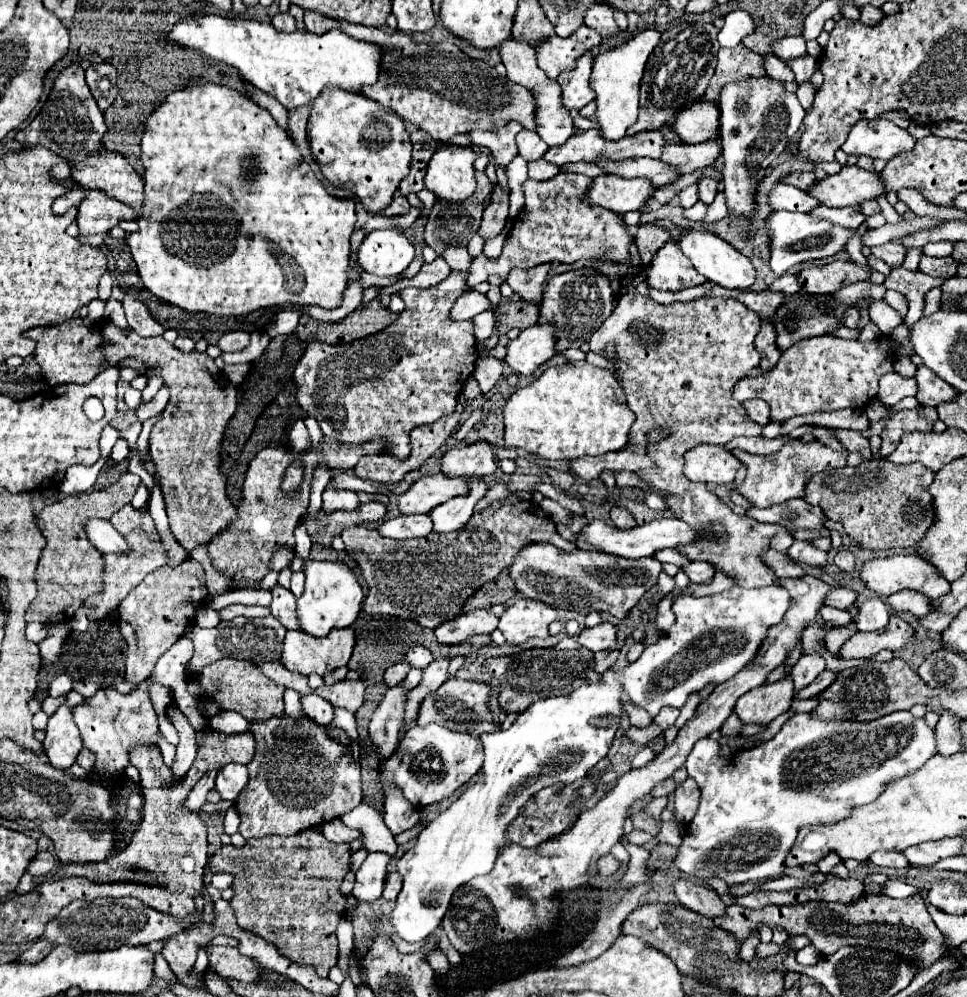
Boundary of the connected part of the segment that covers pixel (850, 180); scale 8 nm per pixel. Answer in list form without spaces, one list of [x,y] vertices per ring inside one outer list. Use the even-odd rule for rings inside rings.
[[[845,165],[839,175],[825,177],[809,189],[809,195],[827,207],[861,205],[863,201],[875,199],[881,193],[885,193],[883,177],[879,173],[859,169],[857,165]]]

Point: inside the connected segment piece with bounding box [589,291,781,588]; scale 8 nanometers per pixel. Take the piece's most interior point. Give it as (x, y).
(678, 363)

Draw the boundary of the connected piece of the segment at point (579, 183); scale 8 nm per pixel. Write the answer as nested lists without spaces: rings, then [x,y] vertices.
[[[559,173],[553,179],[537,183],[527,179],[523,183],[525,207],[513,219],[513,227],[505,239],[501,257],[493,261],[479,255],[467,269],[467,285],[475,287],[487,281],[489,275],[507,279],[507,273],[513,267],[529,269],[541,263],[575,263],[579,259],[629,263],[629,247],[635,243],[633,233],[629,233],[629,227],[621,215],[587,203],[583,199],[583,195],[587,195],[587,187],[591,187],[591,177],[577,173]]]

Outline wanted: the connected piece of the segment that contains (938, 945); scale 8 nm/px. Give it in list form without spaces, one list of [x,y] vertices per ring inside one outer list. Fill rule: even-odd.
[[[919,893],[907,899],[893,899],[887,895],[861,895],[851,905],[841,903],[797,903],[797,905],[767,905],[761,909],[747,909],[741,905],[727,907],[725,917],[715,919],[719,929],[731,931],[741,945],[751,933],[759,931],[759,923],[773,927],[783,927],[791,937],[805,935],[817,947],[817,951],[827,957],[835,953],[843,945],[865,945],[865,947],[881,947],[893,949],[909,961],[917,961],[919,971],[927,969],[931,963],[941,959],[947,949],[943,949],[943,935],[935,927],[925,901]],[[865,935],[865,937],[863,937]]]

